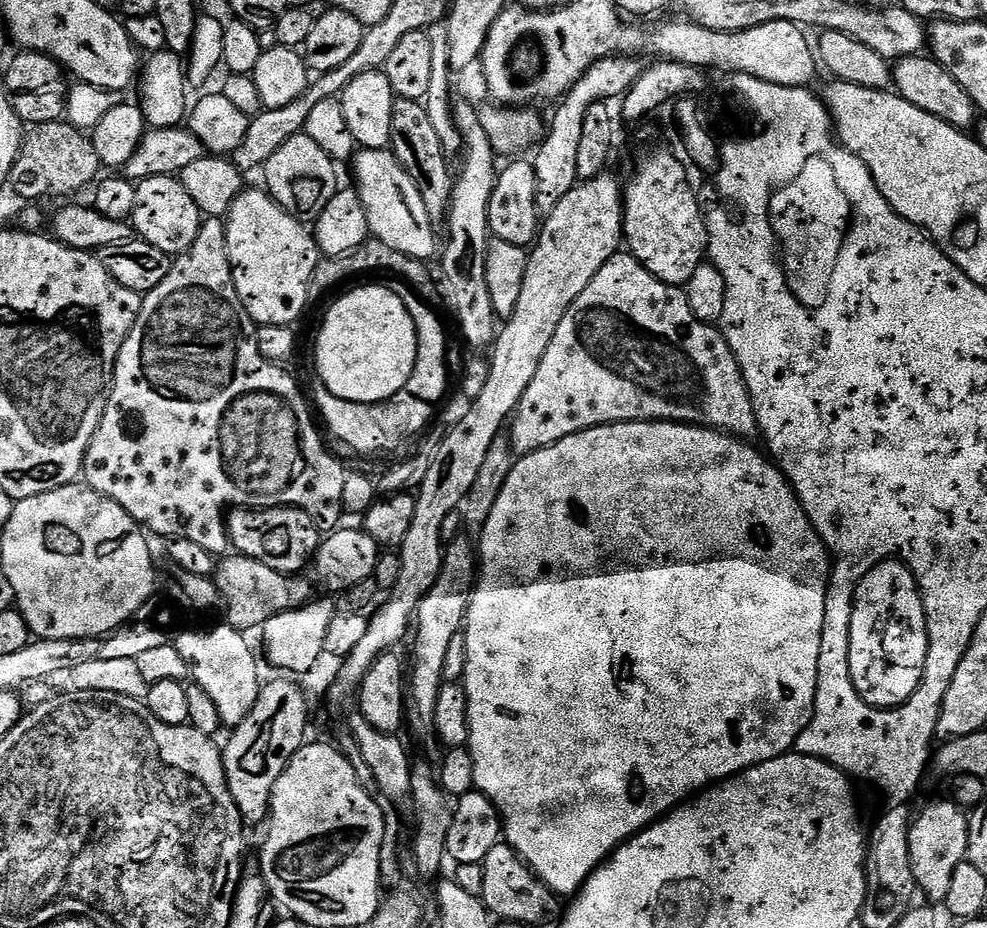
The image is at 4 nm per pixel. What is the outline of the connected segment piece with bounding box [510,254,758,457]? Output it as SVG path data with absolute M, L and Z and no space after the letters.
M617 254L590 278L590 286L558 322L550 347L542 354L538 374L526 386L520 407L510 420L512 451L517 457L549 448L587 428L626 424L633 420L666 420L714 428L737 438L756 436L756 415L746 382L719 327L703 324L690 310L688 293L675 284L664 284L631 254Z

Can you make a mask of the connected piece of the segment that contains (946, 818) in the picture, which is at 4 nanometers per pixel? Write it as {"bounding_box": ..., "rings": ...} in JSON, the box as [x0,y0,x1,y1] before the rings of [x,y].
{"bounding_box":[909,798,969,905],"rings":[[[952,798],[936,800],[928,804],[920,813],[915,813],[909,830],[909,854],[910,868],[913,871],[919,895],[924,895],[933,905],[943,905],[950,894],[950,885],[954,879],[954,870],[958,870],[960,864],[965,863],[968,854],[968,817],[969,813],[960,807]]]}

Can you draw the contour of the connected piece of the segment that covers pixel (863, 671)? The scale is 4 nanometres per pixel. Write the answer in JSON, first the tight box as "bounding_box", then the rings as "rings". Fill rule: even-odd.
{"bounding_box":[848,558,928,708],"rings":[[[895,558],[874,565],[861,578],[852,595],[848,669],[854,690],[875,708],[896,708],[905,704],[922,682],[927,653],[928,627],[916,577]],[[884,604],[889,604],[896,616],[884,617]]]}

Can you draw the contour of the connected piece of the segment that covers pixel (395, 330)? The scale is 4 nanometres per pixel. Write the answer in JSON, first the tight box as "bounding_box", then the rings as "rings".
{"bounding_box":[316,284,418,403],"rings":[[[368,284],[348,292],[324,316],[320,337],[316,340],[316,376],[332,395],[354,403],[382,403],[407,389],[408,379],[414,370],[418,338],[410,318],[410,310],[402,302],[400,292],[391,292],[380,284]]]}

